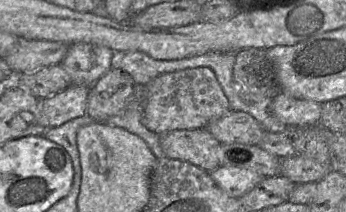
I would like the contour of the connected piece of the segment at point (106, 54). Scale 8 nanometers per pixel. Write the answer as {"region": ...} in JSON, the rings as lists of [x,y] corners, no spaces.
{"region":[[[77,42],[69,44],[68,51],[61,64],[69,73],[72,84],[92,87],[112,68],[114,52],[106,46],[93,43]]]}

